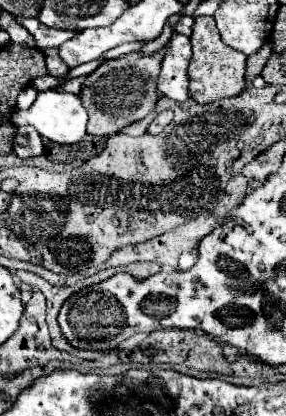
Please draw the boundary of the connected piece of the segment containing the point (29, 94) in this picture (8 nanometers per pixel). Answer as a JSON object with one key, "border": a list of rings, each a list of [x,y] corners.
{"border":[[[27,87],[23,89],[16,102],[16,107],[19,110],[27,110],[35,101],[36,97],[38,96],[39,92],[34,90],[32,87]]]}

